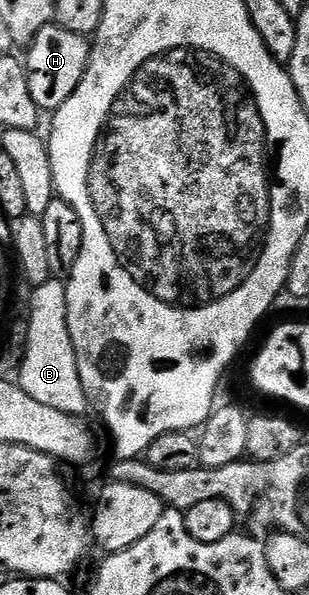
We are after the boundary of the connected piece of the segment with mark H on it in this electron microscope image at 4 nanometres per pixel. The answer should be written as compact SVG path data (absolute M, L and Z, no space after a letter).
M56 22L43 26L39 34L35 34L33 43L28 45L26 56L23 56L27 86L31 86L31 98L35 98L37 107L46 113L57 111L79 86L89 65L91 44L79 34L71 34L71 30L63 30Z

